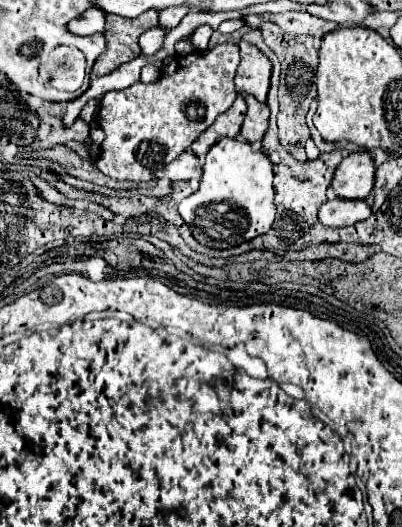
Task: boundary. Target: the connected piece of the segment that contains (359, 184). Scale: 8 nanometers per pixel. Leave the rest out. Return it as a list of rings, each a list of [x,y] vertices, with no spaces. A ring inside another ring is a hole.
[[[358,150],[348,154],[340,162],[332,186],[340,198],[356,200],[356,198],[368,198],[372,194],[374,180],[376,180],[374,158],[366,150]]]

